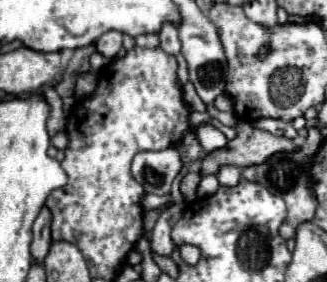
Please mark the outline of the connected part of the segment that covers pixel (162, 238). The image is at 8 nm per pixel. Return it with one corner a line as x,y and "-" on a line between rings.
173,203
173,205
169,205
167,209
163,209
161,215
159,215
159,221
157,221
155,229
153,229
151,249
153,249
155,253
159,253
159,255
169,255
169,253
175,249
175,243
173,243
173,239
171,239
169,233
171,233
173,219
175,219
177,213
179,213
179,217
181,217
181,213
183,213
183,203

